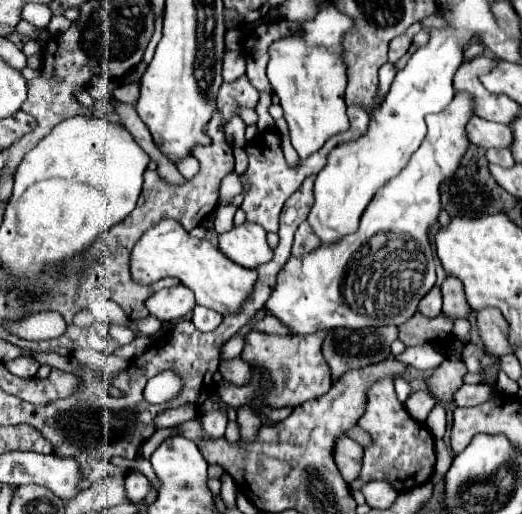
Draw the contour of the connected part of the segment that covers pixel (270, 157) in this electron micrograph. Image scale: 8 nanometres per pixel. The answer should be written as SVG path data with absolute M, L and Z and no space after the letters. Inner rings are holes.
M352 104L352 106L347 107L347 116L350 118L350 128L346 132L340 132L340 134L328 138L328 142L318 152L314 152L306 160L298 160L296 166L288 166L288 162L286 162L286 158L282 154L282 148L280 148L280 132L278 130L264 130L252 142L246 144L248 168L244 172L244 178L248 180L248 192L246 192L244 202L242 202L242 210L246 212L246 220L260 224L266 232L278 232L278 218L280 218L282 206L300 188L304 178L312 176L312 174L318 174L324 168L326 156L336 144L340 144L344 140L358 138L358 136L362 136L366 132L368 120L370 120L366 108ZM268 140L272 140L272 146L268 146Z

